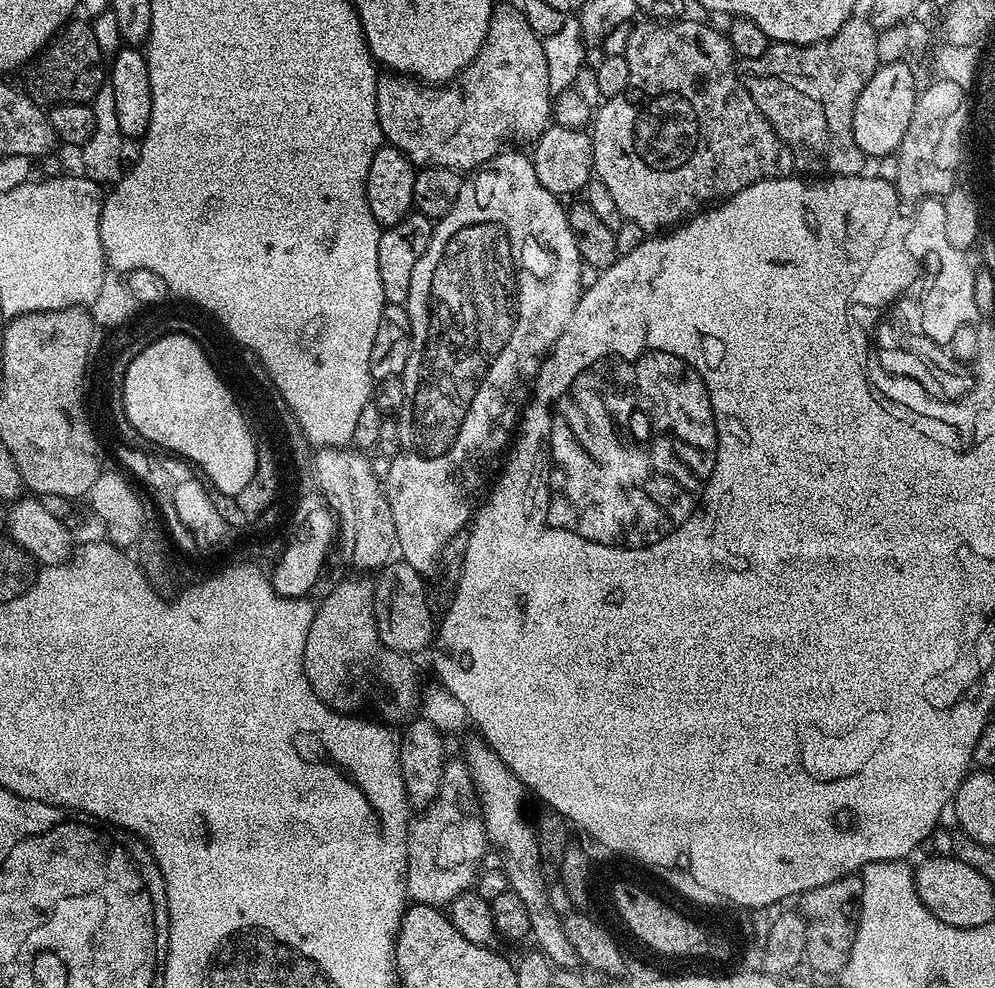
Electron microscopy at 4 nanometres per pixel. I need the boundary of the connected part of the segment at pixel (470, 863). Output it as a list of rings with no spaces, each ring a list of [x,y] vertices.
[[[448,804],[448,808],[436,808],[436,812],[425,811],[417,816],[420,817],[411,821],[408,833],[408,900],[417,904],[429,904],[431,908],[448,906],[473,887],[478,876],[476,867],[482,864],[485,856],[480,852],[456,852],[456,808],[452,808],[452,804]]]

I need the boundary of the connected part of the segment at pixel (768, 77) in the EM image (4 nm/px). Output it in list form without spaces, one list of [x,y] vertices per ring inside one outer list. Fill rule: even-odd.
[[[853,14],[849,16],[848,21],[827,40],[819,41],[817,44],[772,42],[769,43],[766,54],[762,54],[762,58],[745,60],[739,65],[738,75],[744,84],[744,89],[750,94],[750,98],[754,98],[758,110],[768,119],[770,126],[778,134],[778,138],[792,151],[795,167],[799,169],[799,171],[801,168],[804,172],[820,172],[816,174],[827,174],[829,177],[859,176],[865,171],[864,163],[866,163],[866,157],[863,150],[858,146],[858,142],[854,142],[854,106],[858,102],[858,94],[862,94],[866,82],[870,82],[870,78],[881,65],[880,59],[878,58],[877,31],[878,29],[872,25],[871,19],[869,19],[867,15],[859,16],[859,14]]]

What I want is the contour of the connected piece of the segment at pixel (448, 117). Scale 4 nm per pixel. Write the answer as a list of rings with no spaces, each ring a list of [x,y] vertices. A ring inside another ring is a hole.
[[[497,7],[495,11],[493,11],[490,22],[488,23],[488,29],[486,30],[486,38],[482,42],[478,54],[459,77],[458,85],[460,84],[460,88],[452,88],[456,86],[433,86],[423,83],[407,74],[384,75],[381,75],[376,81],[376,109],[378,110],[381,137],[383,137],[391,147],[403,152],[404,155],[412,161],[413,165],[416,166],[423,166],[426,168],[455,168],[457,170],[471,170],[477,168],[479,164],[484,164],[490,158],[500,155],[500,153],[505,151],[509,146],[524,146],[520,144],[528,143],[528,145],[531,145],[533,142],[539,140],[543,132],[550,127],[550,121],[553,119],[552,104],[554,94],[550,90],[546,54],[544,53],[544,41],[537,32],[530,30],[530,22],[526,22],[524,13],[519,7]]]

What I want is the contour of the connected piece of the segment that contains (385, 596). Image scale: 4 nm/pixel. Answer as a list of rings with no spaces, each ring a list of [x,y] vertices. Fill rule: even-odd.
[[[403,562],[387,563],[379,569],[378,576],[374,614],[382,642],[395,652],[417,654],[434,640],[434,620],[432,624],[432,608],[428,605],[428,592],[424,589],[425,577],[420,576],[414,566]]]

